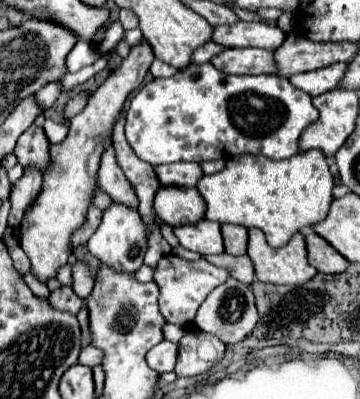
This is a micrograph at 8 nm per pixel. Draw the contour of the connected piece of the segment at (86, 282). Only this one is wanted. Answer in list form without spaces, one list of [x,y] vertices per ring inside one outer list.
[[[85,245],[77,247],[77,249],[75,249],[75,255],[83,255],[83,259],[87,259],[87,267],[83,267],[83,263],[77,263],[77,265],[73,267],[73,279],[75,279],[73,291],[75,291],[77,297],[81,297],[83,301],[87,301],[87,297],[89,297],[91,291],[93,291],[91,271],[95,271],[95,269],[99,267],[99,263],[95,263],[95,259],[87,253]]]

